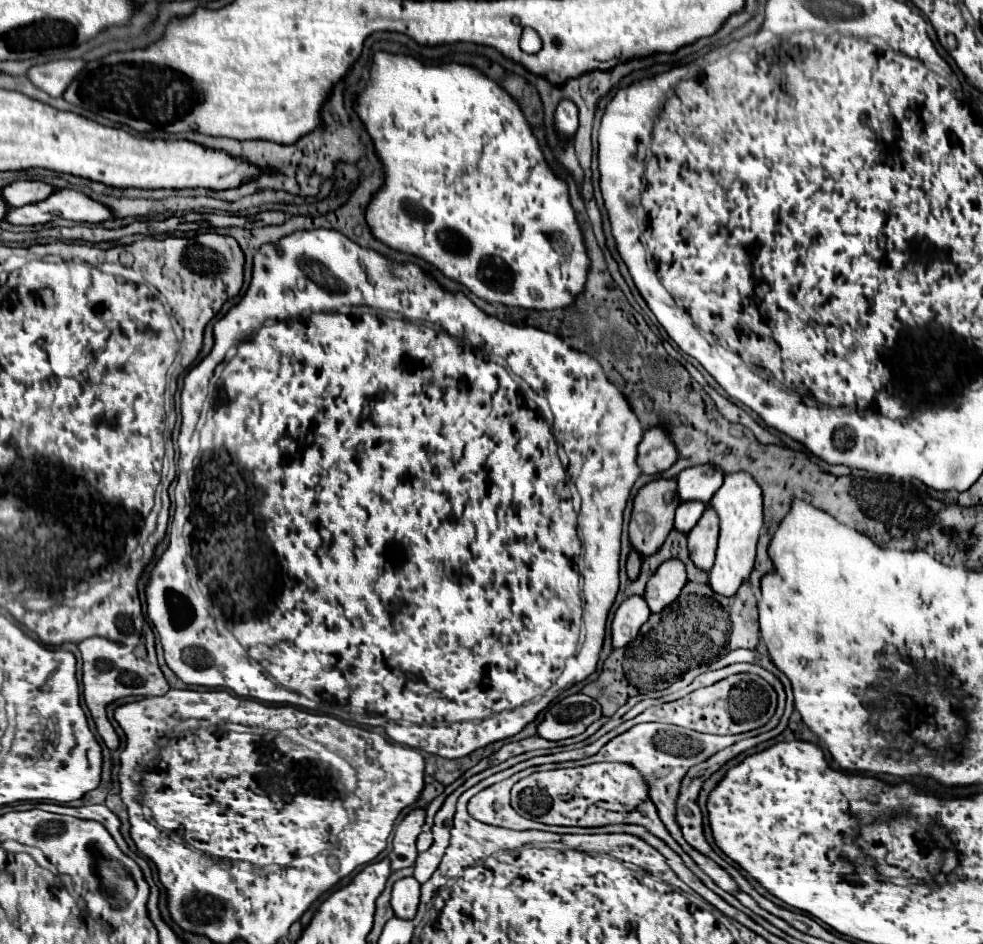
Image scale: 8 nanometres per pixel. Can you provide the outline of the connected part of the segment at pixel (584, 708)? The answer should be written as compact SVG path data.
M574 694L546 708L544 720L538 724L536 734L544 740L558 742L582 734L600 716L600 704L594 698Z

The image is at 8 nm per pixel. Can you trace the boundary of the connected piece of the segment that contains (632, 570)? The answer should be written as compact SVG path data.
M636 550L630 552L628 556L628 562L626 562L626 572L628 572L628 580L636 580L638 578L638 572L640 572L640 564L642 564L642 558Z

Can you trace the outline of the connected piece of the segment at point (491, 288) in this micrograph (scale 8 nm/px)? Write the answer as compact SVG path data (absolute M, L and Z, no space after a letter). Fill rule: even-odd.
M376 52L372 76L362 94L358 94L356 100L356 112L364 120L374 146L376 154L384 162L384 188L374 196L372 204L368 206L366 220L372 228L372 234L392 246L394 250L402 250L408 254L416 254L430 262L434 268L442 270L444 276L460 282L468 290L472 290L476 296L480 296L486 302L498 302L512 308L534 308L534 310L554 310L564 308L574 302L574 294L580 294L586 284L586 272L590 266L590 260L586 256L586 246L582 238L582 230L574 218L574 210L568 202L568 186L564 180L556 178L550 166L546 164L542 150L538 148L538 142L518 108L518 104L504 92L496 82L490 78L484 78L480 70L470 66L460 66L456 62L450 64L438 64L438 66L426 66L410 56L402 54L388 54L388 52Z

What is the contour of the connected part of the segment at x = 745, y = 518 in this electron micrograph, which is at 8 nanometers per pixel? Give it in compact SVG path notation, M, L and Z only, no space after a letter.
M728 474L724 476L724 484L712 496L708 506L712 506L720 518L720 538L718 538L716 562L708 574L708 584L712 586L716 594L730 598L738 592L738 588L742 586L742 582L750 576L754 568L756 542L760 536L760 528L764 524L762 490L760 486L756 486L752 478L748 478L748 474Z

